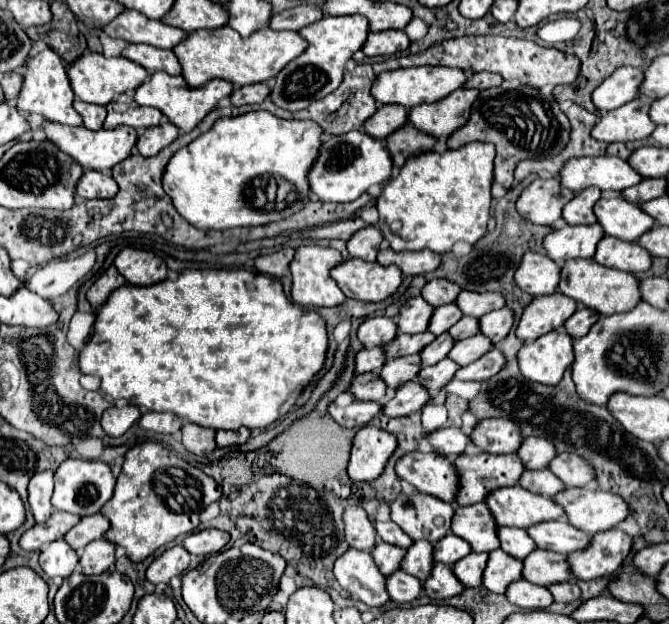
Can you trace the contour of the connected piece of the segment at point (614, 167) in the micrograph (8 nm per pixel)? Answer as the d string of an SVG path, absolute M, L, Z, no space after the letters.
M617 156L571 158L559 176L561 184L573 192L581 192L589 186L609 192L623 192L625 188L631 188L643 180L643 176L635 172L629 162Z

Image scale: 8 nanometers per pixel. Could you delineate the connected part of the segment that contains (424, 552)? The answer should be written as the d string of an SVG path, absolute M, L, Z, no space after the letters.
M419 540L419 542L413 542L413 546L407 550L407 556L403 558L401 562L401 568L423 580L427 578L427 574L431 574L431 566L433 566L433 544L427 542L427 540Z

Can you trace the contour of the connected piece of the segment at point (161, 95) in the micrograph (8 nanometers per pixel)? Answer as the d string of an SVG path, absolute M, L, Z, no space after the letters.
M153 72L147 82L135 90L135 100L141 106L153 106L161 110L181 132L191 132L215 106L221 98L231 96L233 84L227 80L211 80L199 88L187 86L183 76L169 76L167 72Z

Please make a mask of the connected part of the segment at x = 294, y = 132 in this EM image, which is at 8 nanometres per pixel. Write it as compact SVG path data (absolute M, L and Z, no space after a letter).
M247 112L235 118L221 118L209 132L181 148L169 160L163 188L171 196L177 212L197 228L227 230L239 226L261 226L299 212L311 200L307 170L319 156L323 128L313 120L283 120L271 112Z

